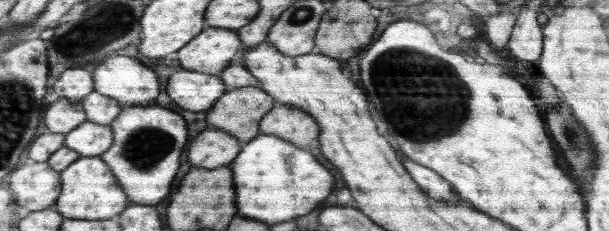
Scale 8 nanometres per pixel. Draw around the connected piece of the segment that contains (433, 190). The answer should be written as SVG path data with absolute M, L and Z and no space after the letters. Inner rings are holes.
M402 160L402 166L408 171L408 174L414 179L414 182L434 200L450 200L452 198L452 186L434 174L434 170L428 170L426 166L420 166L413 160Z

